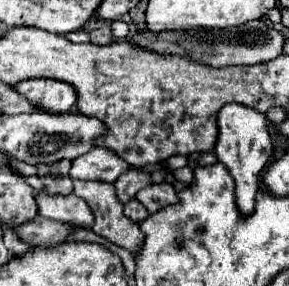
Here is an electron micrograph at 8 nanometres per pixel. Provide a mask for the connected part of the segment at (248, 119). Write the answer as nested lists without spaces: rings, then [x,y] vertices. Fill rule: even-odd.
[[[224,105],[224,109],[218,115],[218,127],[220,135],[214,147],[214,153],[220,163],[226,165],[230,171],[234,183],[236,183],[236,203],[242,217],[248,217],[254,211],[256,191],[260,189],[258,173],[268,165],[272,159],[272,143],[266,129],[266,117],[258,113],[256,109],[248,109],[244,105]]]

